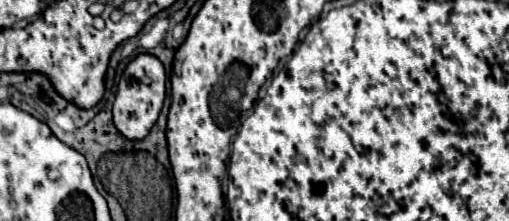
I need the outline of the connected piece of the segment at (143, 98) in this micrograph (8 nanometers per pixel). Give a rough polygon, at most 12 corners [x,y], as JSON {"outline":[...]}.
{"outline":[[156,56],[126,66],[112,120],[124,138],[148,136],[166,96]]}

